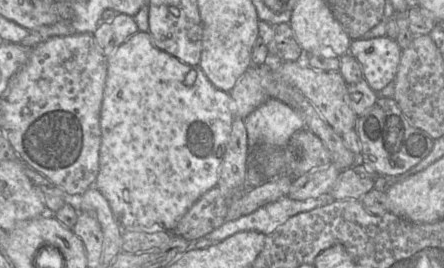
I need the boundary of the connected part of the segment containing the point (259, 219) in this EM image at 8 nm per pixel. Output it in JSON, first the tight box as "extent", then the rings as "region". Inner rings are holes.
{"extent":[205,194,334,242],"region":[[[324,194],[318,198],[310,198],[304,201],[293,200],[287,196],[282,197],[251,214],[233,221],[224,222],[219,228],[207,234],[205,238],[214,242],[220,242],[241,231],[256,231],[267,236],[283,225],[289,218],[326,206],[332,202],[334,200],[330,194]]]}

